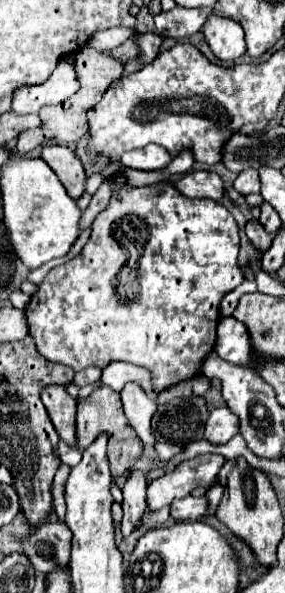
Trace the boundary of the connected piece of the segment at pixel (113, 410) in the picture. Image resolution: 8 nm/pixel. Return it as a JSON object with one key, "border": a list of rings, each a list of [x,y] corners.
{"border":[[[99,387],[87,399],[79,401],[79,407],[77,407],[77,449],[81,449],[81,451],[87,449],[101,433],[105,433],[109,439],[107,441],[107,457],[111,463],[111,475],[113,475],[113,479],[117,479],[125,471],[129,471],[137,463],[137,459],[143,455],[143,443],[123,415],[119,393],[115,393],[109,387]]]}

